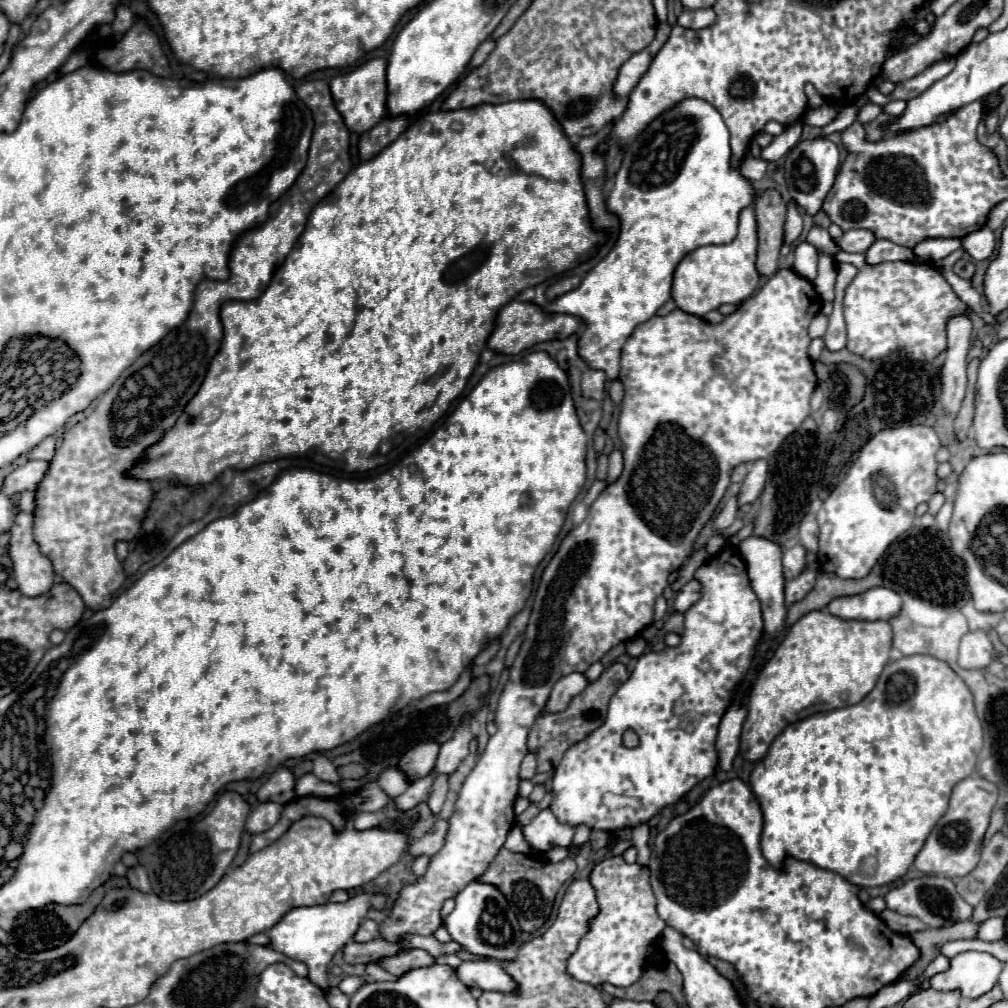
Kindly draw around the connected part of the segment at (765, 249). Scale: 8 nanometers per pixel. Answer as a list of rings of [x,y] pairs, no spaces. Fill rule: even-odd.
[[[764,190],[756,206],[758,222],[758,260],[756,270],[762,276],[772,276],[778,270],[780,246],[784,242],[784,220],[786,220],[786,202],[778,190]]]

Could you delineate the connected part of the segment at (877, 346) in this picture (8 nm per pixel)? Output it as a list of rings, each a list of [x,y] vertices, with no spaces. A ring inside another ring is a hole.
[[[836,252],[836,262],[850,262],[860,272],[846,288],[844,296],[844,320],[848,326],[848,350],[860,354],[866,360],[878,360],[894,350],[902,350],[914,360],[932,360],[942,350],[946,350],[946,320],[952,312],[962,312],[966,304],[954,294],[952,286],[940,276],[932,264],[924,262],[882,262],[878,266],[868,266],[864,254]]]

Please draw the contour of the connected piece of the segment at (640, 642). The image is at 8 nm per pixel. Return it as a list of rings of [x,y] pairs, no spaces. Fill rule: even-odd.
[[[636,636],[634,640],[626,642],[626,652],[632,656],[632,658],[638,658],[646,652],[646,640],[642,636]]]

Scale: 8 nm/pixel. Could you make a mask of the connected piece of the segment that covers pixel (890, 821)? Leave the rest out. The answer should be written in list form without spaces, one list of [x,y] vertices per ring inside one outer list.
[[[904,656],[904,658],[896,660],[896,662],[890,662],[882,670],[874,690],[862,702],[858,702],[854,706],[848,706],[848,708],[818,712],[818,714],[812,714],[812,716],[808,716],[808,718],[804,718],[800,722],[790,724],[772,742],[766,758],[762,758],[760,764],[754,766],[749,785],[754,796],[758,798],[762,814],[764,814],[762,854],[774,868],[782,866],[784,856],[792,856],[796,860],[812,862],[812,864],[816,864],[820,868],[832,870],[832,872],[840,874],[842,878],[846,878],[848,882],[852,882],[856,886],[870,888],[870,886],[890,884],[892,880],[906,874],[906,870],[914,862],[916,854],[924,846],[924,840],[928,838],[930,830],[944,816],[944,812],[948,808],[948,798],[950,798],[952,788],[960,780],[968,778],[974,772],[980,750],[982,750],[982,726],[980,726],[980,720],[976,716],[976,710],[974,710],[972,692],[958,674],[954,678],[954,670],[944,660],[938,660],[934,656]]]

